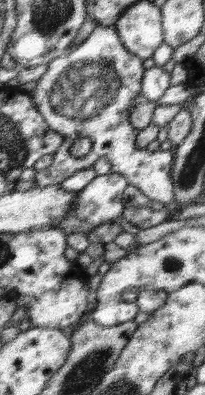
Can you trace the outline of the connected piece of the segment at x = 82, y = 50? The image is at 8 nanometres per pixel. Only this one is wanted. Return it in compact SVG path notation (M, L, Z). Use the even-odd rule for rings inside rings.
M110 24L107 25L107 27L103 27L103 25L97 25L97 27L91 32L87 39L75 47L74 50L69 49L68 52L65 52L59 57L56 57L55 60L50 61L47 64L47 71L43 73L43 77L41 77L39 81L35 81L37 82L37 87L35 87L35 89L33 89L31 92L33 92L33 101L35 101L37 109L40 110L41 116L43 116L43 119L48 122L49 127L51 127L51 129L55 130L57 133L63 134L64 144L60 146L60 149L57 149L55 154L53 154L53 160L49 167L37 172L35 177L33 177L36 186L46 187L47 185L61 185L61 183L65 182L69 177L72 177L78 172L84 171L84 169L94 169L94 165L97 165L97 161L101 161L101 157L104 157L110 163L112 163L116 173L123 174L124 177L129 177L129 185L137 187L144 197L147 197L149 200L161 202L163 204L170 203L174 199L175 186L174 182L172 181L172 172L176 155L173 153L173 150L167 152L156 151L154 153L149 153L146 151L146 149L141 149L141 145L137 145L137 137L141 137L141 129L137 129L137 126L133 125L131 121L133 101L137 99L137 94L142 92L142 89L145 89L145 67L143 67L143 60L145 59L138 58L136 54L134 54L124 45L124 42L120 39L120 34L117 33L116 27L114 24ZM83 137L87 137L87 139L91 141L91 150L89 150L88 153L82 157L74 157L71 154L71 147L75 144L75 141L79 141L79 139L83 139Z

